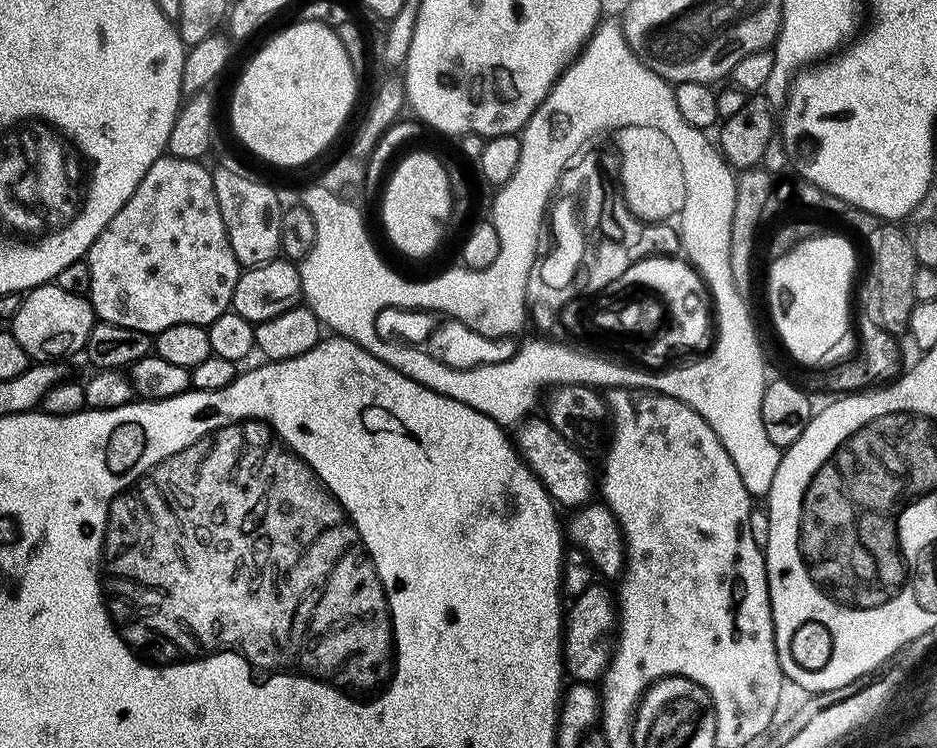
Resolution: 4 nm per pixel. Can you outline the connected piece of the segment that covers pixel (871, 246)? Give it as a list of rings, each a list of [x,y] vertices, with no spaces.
[[[884,222],[879,225],[868,236],[868,273],[864,276],[864,285],[859,285],[858,300],[864,307],[864,316],[873,324],[873,329],[888,331],[893,334],[900,334],[909,327],[911,310],[917,304],[916,295],[914,294],[914,274],[918,267],[918,261],[915,258],[914,246],[910,239],[909,233],[904,233],[900,226],[892,222]]]

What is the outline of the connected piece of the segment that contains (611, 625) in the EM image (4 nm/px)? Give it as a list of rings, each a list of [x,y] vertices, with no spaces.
[[[593,582],[573,599],[565,615],[564,665],[567,675],[575,683],[597,683],[611,660],[612,639],[618,624],[618,610],[612,593]]]

